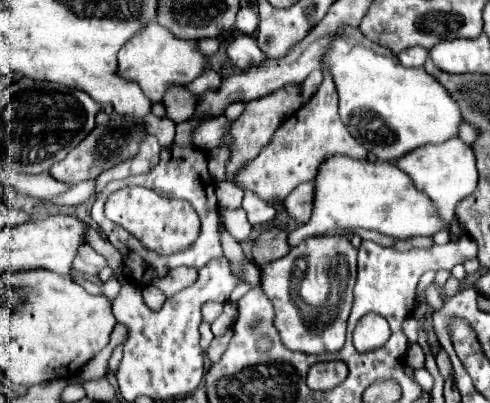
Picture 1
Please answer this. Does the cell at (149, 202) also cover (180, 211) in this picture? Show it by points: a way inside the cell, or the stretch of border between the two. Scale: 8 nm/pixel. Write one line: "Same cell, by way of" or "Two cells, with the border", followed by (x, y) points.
Same cell, by way of (156, 222), (169, 219)

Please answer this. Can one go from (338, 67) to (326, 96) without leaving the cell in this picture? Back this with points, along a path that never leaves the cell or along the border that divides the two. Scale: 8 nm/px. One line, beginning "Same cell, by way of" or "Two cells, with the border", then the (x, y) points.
Two cells, with the border (323, 71), (329, 72), (334, 81), (336, 94), (338, 95), (340, 120), (348, 129), (348, 132), (360, 144), (363, 144), (369, 152)

